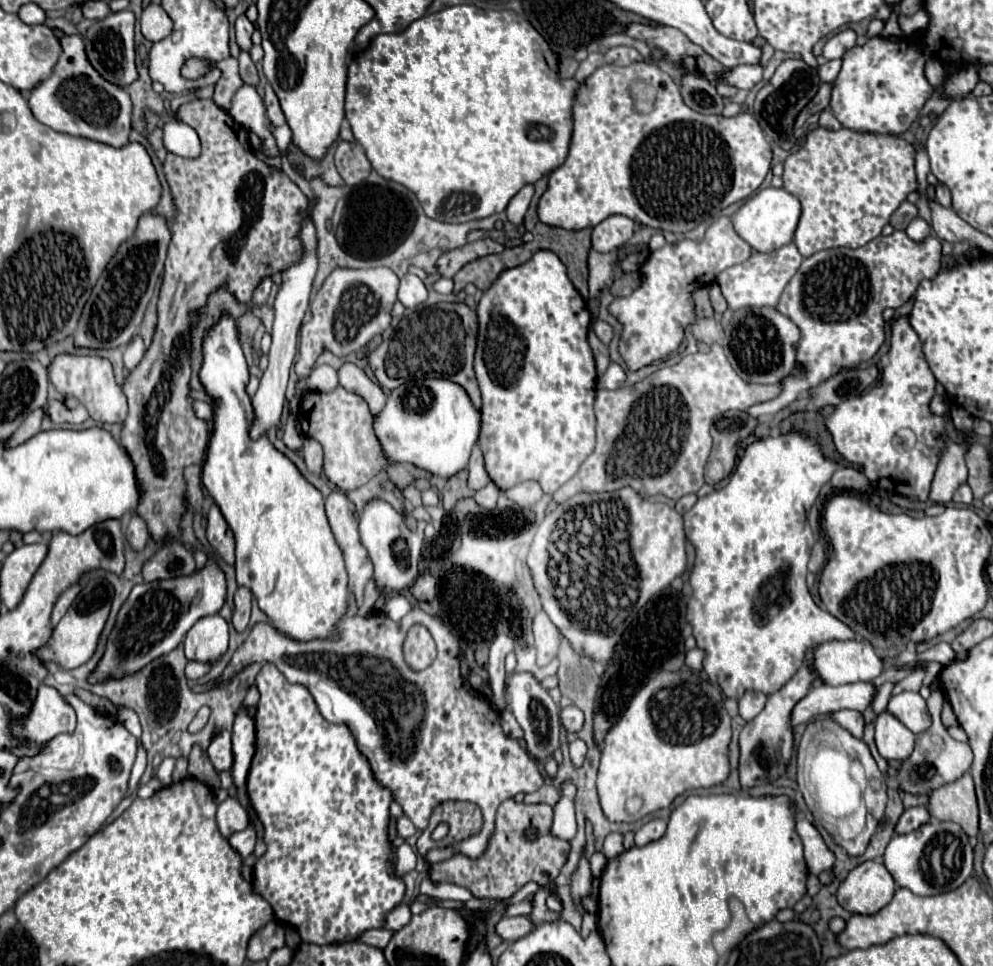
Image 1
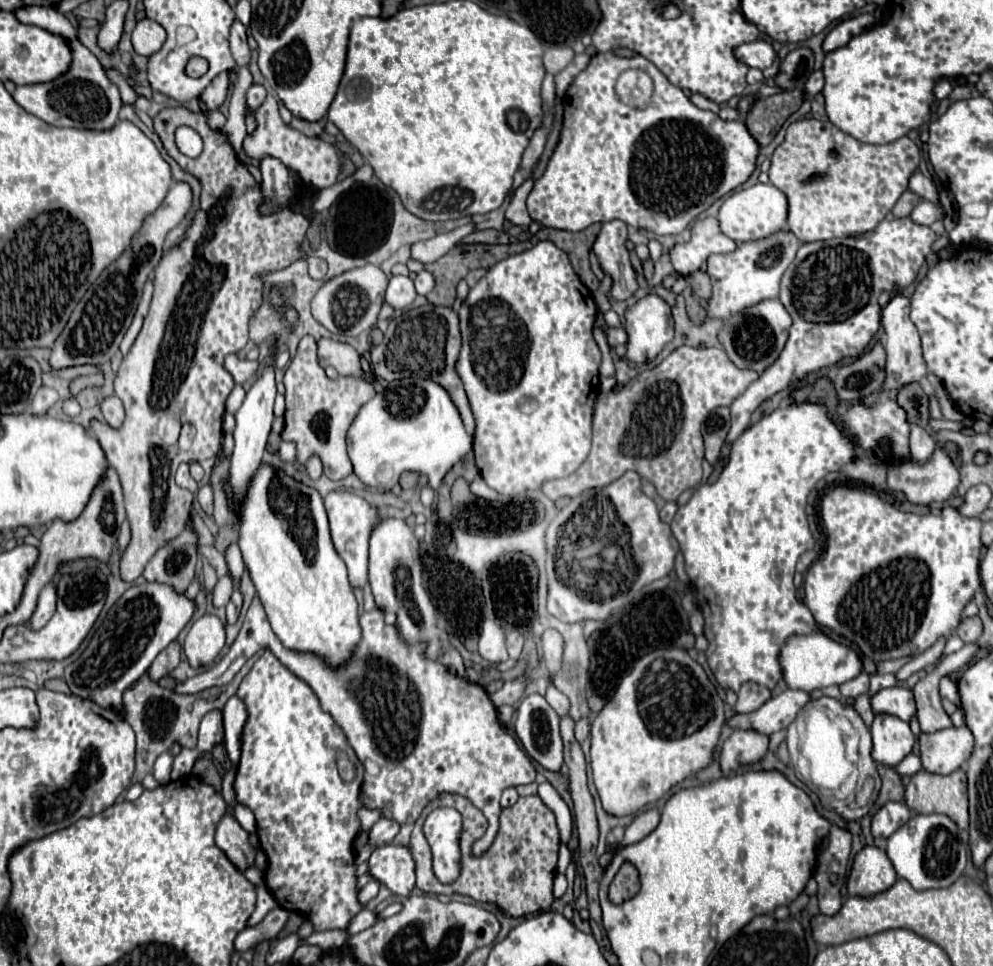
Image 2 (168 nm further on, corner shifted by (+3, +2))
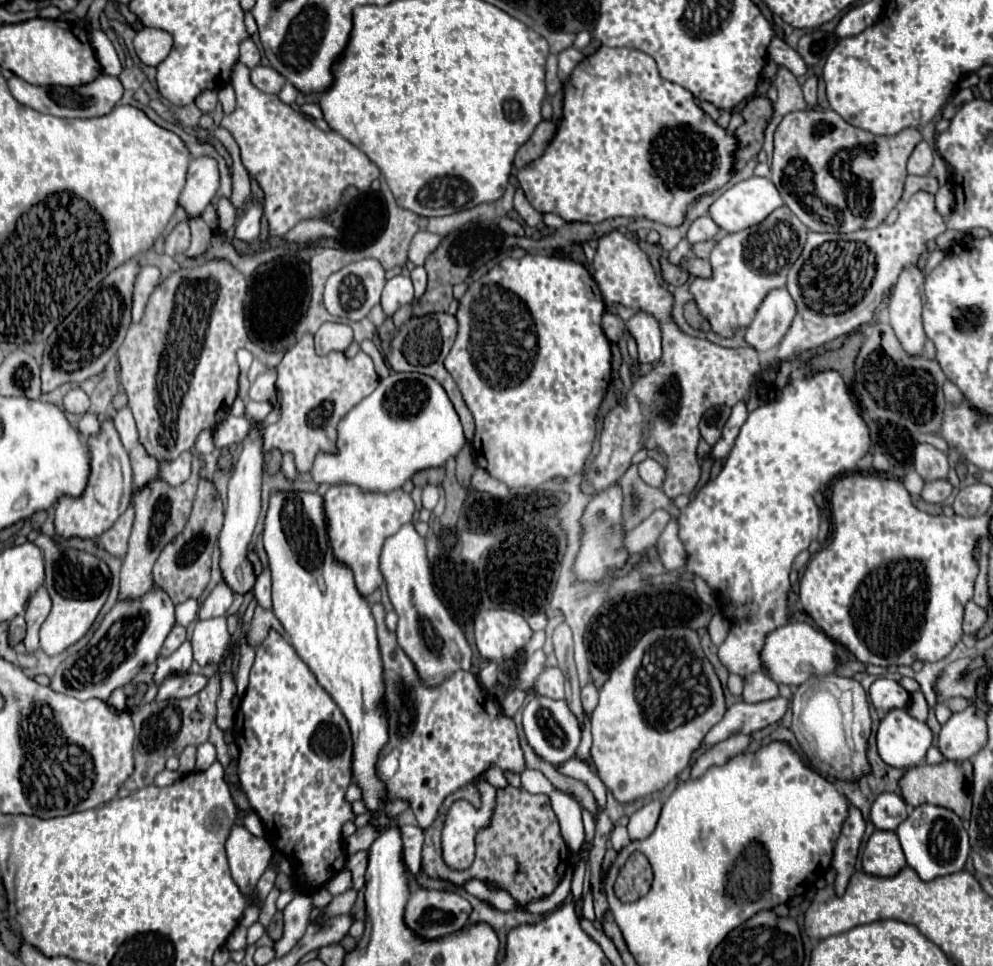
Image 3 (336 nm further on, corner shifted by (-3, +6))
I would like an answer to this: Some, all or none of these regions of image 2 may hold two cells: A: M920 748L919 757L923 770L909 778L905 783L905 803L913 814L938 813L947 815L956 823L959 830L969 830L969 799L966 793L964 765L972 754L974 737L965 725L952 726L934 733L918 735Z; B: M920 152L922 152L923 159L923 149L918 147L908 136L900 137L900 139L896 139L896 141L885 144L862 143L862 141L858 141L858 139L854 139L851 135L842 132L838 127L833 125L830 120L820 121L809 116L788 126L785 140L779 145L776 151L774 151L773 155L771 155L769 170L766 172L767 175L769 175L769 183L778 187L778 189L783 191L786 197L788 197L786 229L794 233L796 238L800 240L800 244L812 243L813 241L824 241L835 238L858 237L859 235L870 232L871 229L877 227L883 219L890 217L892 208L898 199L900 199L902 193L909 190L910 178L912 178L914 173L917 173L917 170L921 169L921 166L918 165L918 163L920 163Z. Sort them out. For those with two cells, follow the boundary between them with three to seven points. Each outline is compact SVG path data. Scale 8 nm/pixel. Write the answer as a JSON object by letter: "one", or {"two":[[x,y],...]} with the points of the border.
{"A":{"two":[[963,767],[954,770],[950,774],[936,774],[922,770]]},"B":"one"}

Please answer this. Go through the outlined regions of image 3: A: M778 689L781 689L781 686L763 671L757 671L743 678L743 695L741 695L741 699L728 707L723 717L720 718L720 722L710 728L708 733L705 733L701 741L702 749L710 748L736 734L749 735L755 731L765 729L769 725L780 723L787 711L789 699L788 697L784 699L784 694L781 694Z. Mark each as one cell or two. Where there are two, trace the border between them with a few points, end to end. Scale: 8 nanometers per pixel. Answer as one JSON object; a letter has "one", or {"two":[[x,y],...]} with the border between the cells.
{"A":{"two":[[781,694],[759,702],[748,702],[741,699]]}}

